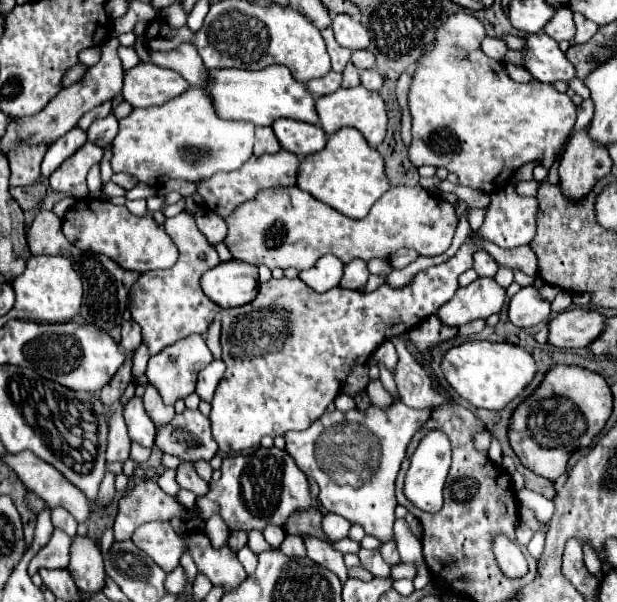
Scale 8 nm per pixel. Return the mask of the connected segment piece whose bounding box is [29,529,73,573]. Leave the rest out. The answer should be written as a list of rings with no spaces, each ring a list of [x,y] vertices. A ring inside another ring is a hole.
[[[55,529],[53,535],[51,535],[51,541],[29,563],[29,573],[37,573],[39,567],[65,569],[69,565],[69,545],[71,545],[71,541],[73,541],[73,537],[69,537],[61,529]]]

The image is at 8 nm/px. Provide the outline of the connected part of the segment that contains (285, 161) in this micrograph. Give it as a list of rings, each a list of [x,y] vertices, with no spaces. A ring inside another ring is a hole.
[[[281,149],[281,151],[273,153],[273,155],[261,155],[261,157],[251,155],[251,157],[247,159],[247,163],[245,163],[241,169],[237,169],[237,171],[217,173],[215,177],[197,181],[197,193],[201,195],[203,207],[205,207],[207,211],[217,213],[219,217],[227,217],[227,215],[233,213],[233,209],[235,209],[237,205],[241,205],[243,201],[253,199],[259,189],[295,185],[297,165],[299,165],[297,155],[291,153],[291,151],[285,151],[285,149]]]

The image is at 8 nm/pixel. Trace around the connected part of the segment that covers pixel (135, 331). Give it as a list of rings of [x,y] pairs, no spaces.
[[[125,321],[121,331],[121,347],[127,355],[133,355],[141,345],[141,329],[135,325],[135,321]]]

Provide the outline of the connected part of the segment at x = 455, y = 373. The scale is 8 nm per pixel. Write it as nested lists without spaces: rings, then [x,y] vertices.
[[[463,341],[461,345],[451,347],[443,359],[441,369],[447,383],[473,407],[483,409],[503,409],[513,397],[517,397],[525,385],[533,379],[537,367],[533,357],[515,345],[493,343],[493,341]]]

